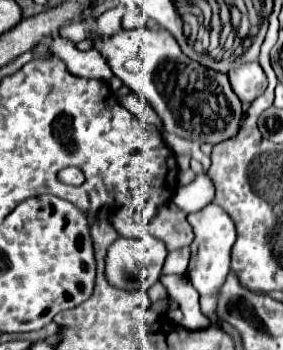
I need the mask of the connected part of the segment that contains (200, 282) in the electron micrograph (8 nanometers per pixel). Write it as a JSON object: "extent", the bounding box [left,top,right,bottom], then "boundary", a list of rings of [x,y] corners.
{"extent":[188,204,236,322],"boundary":[[[214,204],[204,206],[198,212],[188,214],[188,222],[194,228],[194,242],[190,244],[192,256],[190,256],[190,264],[188,264],[188,278],[200,294],[202,314],[208,316],[210,322],[218,322],[218,314],[216,314],[218,298],[220,298],[222,286],[226,282],[226,276],[230,272],[230,250],[236,240],[234,222],[230,220],[230,216],[222,208],[214,206]]]}

